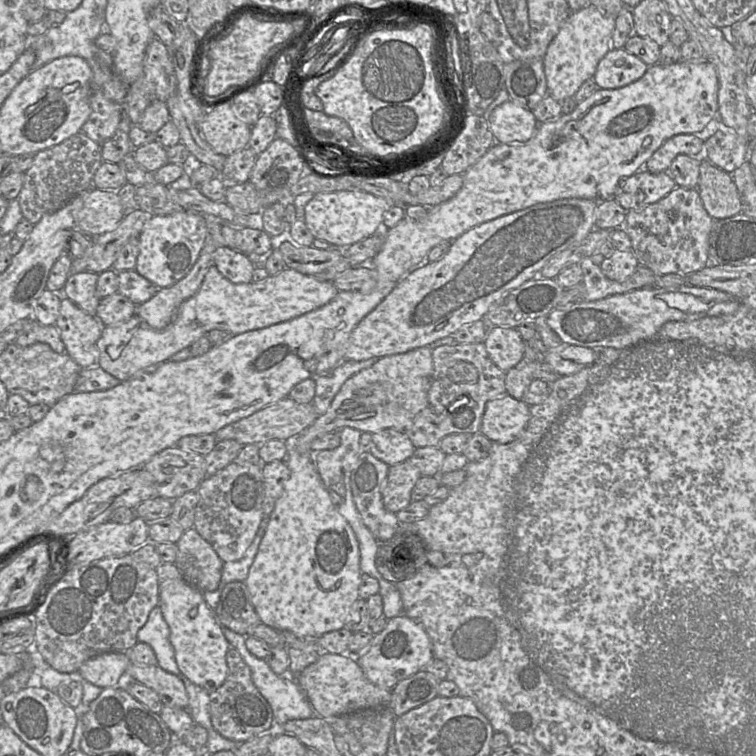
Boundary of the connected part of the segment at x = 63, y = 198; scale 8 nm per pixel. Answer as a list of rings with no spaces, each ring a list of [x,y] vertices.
[[[81,131],[58,145],[37,152],[31,167],[24,174],[23,187],[17,197],[23,217],[35,225],[44,215],[63,208],[77,195],[86,193],[93,188],[93,177],[102,163],[101,145],[89,139]]]

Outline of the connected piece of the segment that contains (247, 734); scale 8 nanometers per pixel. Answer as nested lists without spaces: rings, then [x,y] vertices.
[[[231,646],[226,654],[226,662],[228,674],[224,683],[209,693],[211,722],[223,737],[244,743],[268,732],[274,726],[274,715],[271,706],[254,685],[249,666]]]

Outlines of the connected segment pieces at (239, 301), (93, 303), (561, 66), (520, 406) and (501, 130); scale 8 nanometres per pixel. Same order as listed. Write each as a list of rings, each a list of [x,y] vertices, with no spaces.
[[[211,265],[199,290],[180,305],[166,328],[152,329],[137,315],[124,323],[104,326],[98,340],[97,366],[124,381],[168,361],[172,355],[190,347],[213,329],[238,335],[269,327],[316,310],[333,300],[338,293],[332,281],[321,281],[294,269],[286,268],[260,282],[234,284]]]
[[[93,272],[71,273],[62,289],[62,296],[69,298],[79,308],[95,316],[100,298],[96,293],[98,274]]]
[[[593,5],[570,13],[543,57],[548,95],[561,102],[571,98],[586,80],[593,78],[598,63],[612,49],[615,18],[603,15]]]
[[[508,394],[495,398],[486,404],[480,432],[492,443],[507,444],[516,440],[524,431],[529,418],[530,406],[522,399],[517,400]]]
[[[510,99],[496,107],[487,121],[495,142],[501,144],[525,143],[538,127],[533,112]]]

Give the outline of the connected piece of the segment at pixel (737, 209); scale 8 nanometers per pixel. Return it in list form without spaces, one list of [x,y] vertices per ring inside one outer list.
[[[706,158],[700,165],[697,189],[705,210],[714,220],[741,213],[741,202],[732,175]]]

